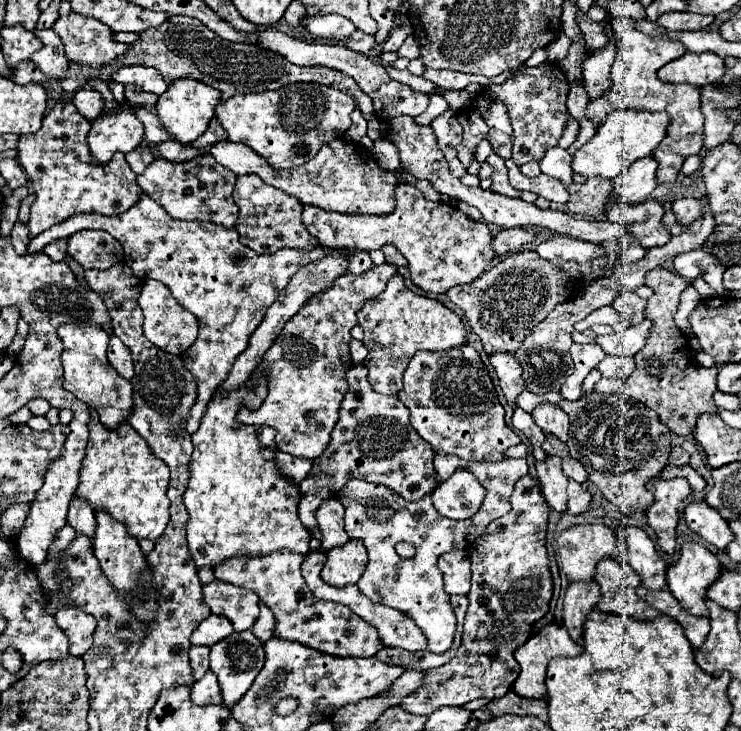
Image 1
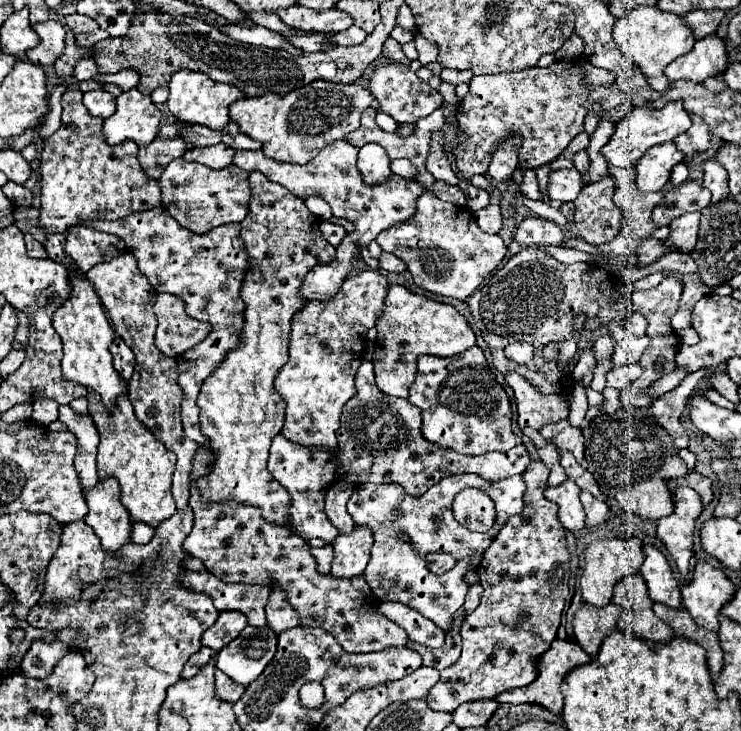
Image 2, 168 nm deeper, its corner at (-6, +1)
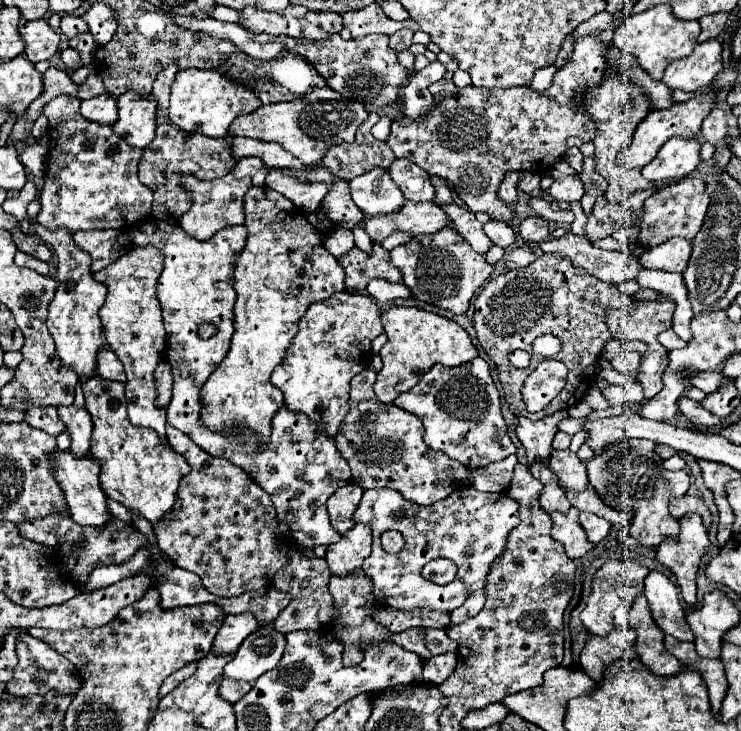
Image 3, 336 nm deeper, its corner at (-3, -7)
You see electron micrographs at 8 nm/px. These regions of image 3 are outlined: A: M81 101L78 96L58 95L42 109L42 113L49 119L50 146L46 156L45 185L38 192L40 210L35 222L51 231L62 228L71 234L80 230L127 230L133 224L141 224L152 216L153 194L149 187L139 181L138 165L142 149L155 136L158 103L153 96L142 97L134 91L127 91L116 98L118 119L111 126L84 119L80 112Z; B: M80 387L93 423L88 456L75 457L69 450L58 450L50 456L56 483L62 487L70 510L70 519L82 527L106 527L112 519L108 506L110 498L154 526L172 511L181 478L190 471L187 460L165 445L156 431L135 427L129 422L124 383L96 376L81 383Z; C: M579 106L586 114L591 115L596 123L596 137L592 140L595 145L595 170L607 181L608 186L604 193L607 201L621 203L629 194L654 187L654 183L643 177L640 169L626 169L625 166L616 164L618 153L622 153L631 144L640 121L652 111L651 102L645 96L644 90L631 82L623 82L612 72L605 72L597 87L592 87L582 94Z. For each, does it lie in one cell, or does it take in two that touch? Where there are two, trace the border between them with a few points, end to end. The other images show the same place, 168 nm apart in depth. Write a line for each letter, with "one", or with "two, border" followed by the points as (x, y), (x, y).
A: two, border (112, 126), (112, 129), (128, 144), (137, 146), (141, 150)
B: two, border (88, 456), (99, 464), (100, 487), (107, 498)
C: one

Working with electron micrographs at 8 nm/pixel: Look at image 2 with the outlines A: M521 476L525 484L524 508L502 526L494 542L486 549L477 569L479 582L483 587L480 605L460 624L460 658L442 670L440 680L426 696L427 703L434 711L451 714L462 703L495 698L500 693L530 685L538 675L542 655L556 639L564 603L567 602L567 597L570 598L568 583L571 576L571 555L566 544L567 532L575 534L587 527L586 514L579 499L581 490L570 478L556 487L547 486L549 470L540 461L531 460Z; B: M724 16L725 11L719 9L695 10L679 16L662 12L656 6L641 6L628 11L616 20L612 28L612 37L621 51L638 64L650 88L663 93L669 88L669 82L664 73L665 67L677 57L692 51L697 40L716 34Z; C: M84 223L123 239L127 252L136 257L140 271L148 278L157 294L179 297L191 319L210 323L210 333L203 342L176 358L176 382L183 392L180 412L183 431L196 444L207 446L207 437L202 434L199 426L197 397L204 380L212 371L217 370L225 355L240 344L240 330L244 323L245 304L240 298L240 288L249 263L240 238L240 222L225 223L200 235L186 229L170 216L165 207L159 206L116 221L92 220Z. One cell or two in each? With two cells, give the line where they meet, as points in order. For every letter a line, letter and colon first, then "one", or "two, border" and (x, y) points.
A: two, border (546, 485), (543, 494), (556, 507), (557, 520), (566, 532)
B: two, border (683, 16), (690, 28), (696, 40)
C: one

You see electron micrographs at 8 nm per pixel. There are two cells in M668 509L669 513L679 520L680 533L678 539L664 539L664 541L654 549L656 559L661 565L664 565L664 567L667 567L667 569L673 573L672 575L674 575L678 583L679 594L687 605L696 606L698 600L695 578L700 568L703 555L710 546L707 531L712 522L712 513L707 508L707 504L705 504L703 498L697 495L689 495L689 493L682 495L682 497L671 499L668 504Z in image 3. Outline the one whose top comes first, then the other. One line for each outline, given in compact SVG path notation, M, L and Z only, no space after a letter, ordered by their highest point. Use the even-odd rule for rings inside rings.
M687 493L682 495L682 497L671 499L668 504L668 509L669 513L678 520L681 520L683 515L696 513L699 514L706 528L709 528L711 525L712 513L700 496L689 495L689 493Z
M690 513L683 515L683 518L679 520L680 523L680 533L678 539L664 539L660 545L658 545L654 551L656 552L656 559L667 567L673 573L677 580L679 594L685 600L687 605L696 606L698 604L696 595L696 575L700 568L700 562L702 561L704 553L710 546L710 541L708 538L708 528L700 519L699 514Z

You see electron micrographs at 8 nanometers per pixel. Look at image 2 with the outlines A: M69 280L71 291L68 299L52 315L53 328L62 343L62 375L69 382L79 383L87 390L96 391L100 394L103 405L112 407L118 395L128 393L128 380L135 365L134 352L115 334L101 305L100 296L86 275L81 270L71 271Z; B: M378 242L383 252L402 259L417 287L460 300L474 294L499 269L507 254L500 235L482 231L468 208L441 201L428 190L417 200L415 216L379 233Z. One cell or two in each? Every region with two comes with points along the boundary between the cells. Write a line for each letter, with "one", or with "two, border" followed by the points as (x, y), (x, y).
A: two, border (116, 335), (111, 340), (108, 350), (112, 357), (113, 368), (127, 382)
B: one

